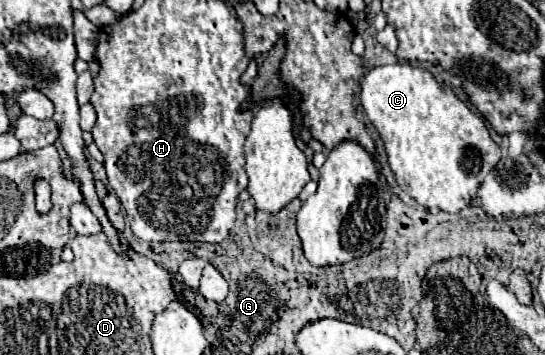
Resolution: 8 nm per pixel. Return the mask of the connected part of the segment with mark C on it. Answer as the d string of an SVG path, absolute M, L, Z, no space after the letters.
M408 62L372 68L362 80L360 102L368 120L384 140L388 164L398 186L426 208L440 208L442 212L450 214L460 212L472 202L478 186L500 160L500 148L490 138L484 120L476 116L462 100L458 100L448 86L438 84L430 72L414 68Z

